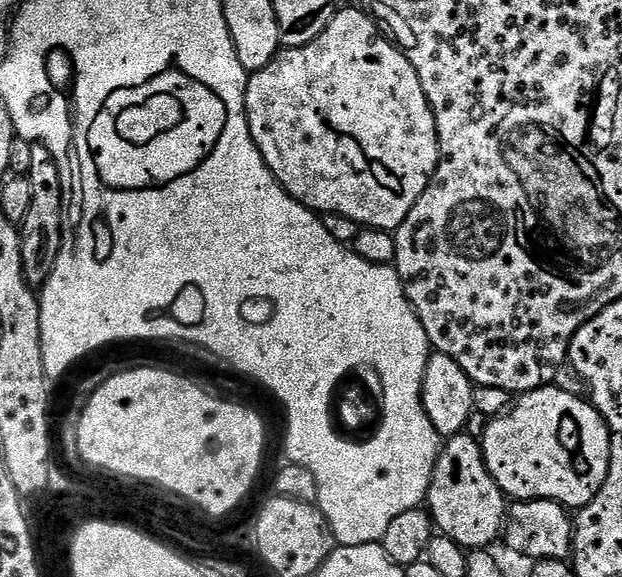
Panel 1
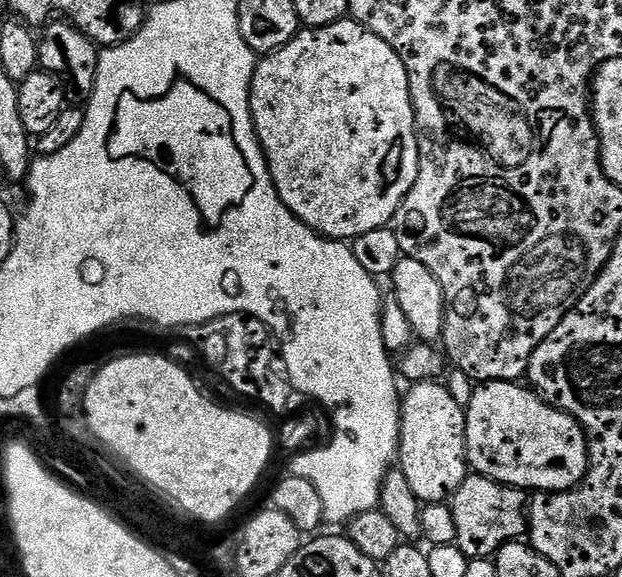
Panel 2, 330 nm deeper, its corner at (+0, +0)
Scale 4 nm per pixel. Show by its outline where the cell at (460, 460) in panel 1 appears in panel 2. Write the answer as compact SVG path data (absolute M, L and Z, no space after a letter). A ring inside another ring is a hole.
M427 380L421 384L413 384L403 393L402 403L400 406L400 450L398 453L398 471L406 474L410 482L410 487L414 489L414 494L420 499L421 505L426 504L443 504L451 501L453 494L462 486L462 482L470 474L470 465L468 463L468 447L466 446L466 408L463 403L460 404L452 397L452 392L448 388L443 388L443 383L435 380Z

